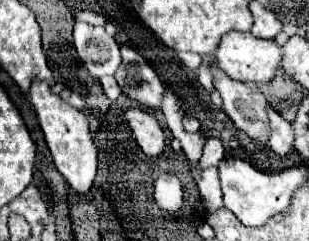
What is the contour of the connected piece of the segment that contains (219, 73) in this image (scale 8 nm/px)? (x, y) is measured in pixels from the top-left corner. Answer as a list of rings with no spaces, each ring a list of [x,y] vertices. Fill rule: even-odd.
[[[215,62],[209,64],[213,72],[213,86],[223,98],[223,108],[227,116],[241,128],[247,136],[267,142],[269,138],[269,122],[265,114],[267,100],[261,92],[249,88],[245,82],[229,78]]]

